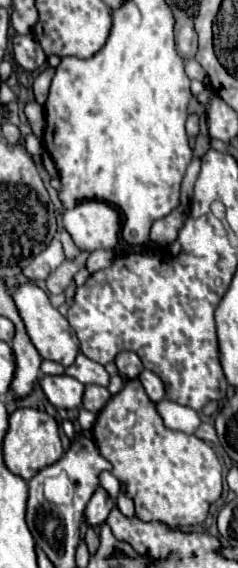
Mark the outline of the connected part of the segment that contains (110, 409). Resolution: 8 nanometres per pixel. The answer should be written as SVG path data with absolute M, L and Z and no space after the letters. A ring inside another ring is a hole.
M120 352L120 354L116 356L116 366L118 366L118 372L126 374L128 378L132 378L132 382L126 382L126 384L124 384L124 390L122 390L120 394L112 396L112 398L108 400L108 404L102 408L102 412L98 414L98 420L96 420L94 428L92 428L92 432L94 432L94 440L96 440L96 446L98 446L100 454L112 462L112 466L114 466L112 474L114 474L118 480L120 480L120 484L122 484L124 492L126 492L126 494L128 494L128 496L134 500L138 518L144 518L146 522L158 520L158 522L164 522L164 524L168 524L168 526L172 526L172 528L196 528L196 526L200 526L200 524L204 522L206 514L208 514L208 508L210 508L210 504L212 504L212 502L216 502L216 500L222 496L222 466L220 466L220 462L218 462L218 458L216 458L216 454L214 454L214 450L212 450L212 448L210 448L210 446L208 446L204 440L196 438L194 434L184 434L184 432L168 430L168 428L166 428L166 426L160 422L160 416L156 414L156 408L154 408L154 404L152 404L152 402L148 402L148 396L144 394L144 388L140 386L138 374L140 374L140 370L144 370L144 366L142 366L142 362L140 362L140 358L138 358L136 354L132 354L132 352ZM188 466L208 466L208 494L188 494Z

